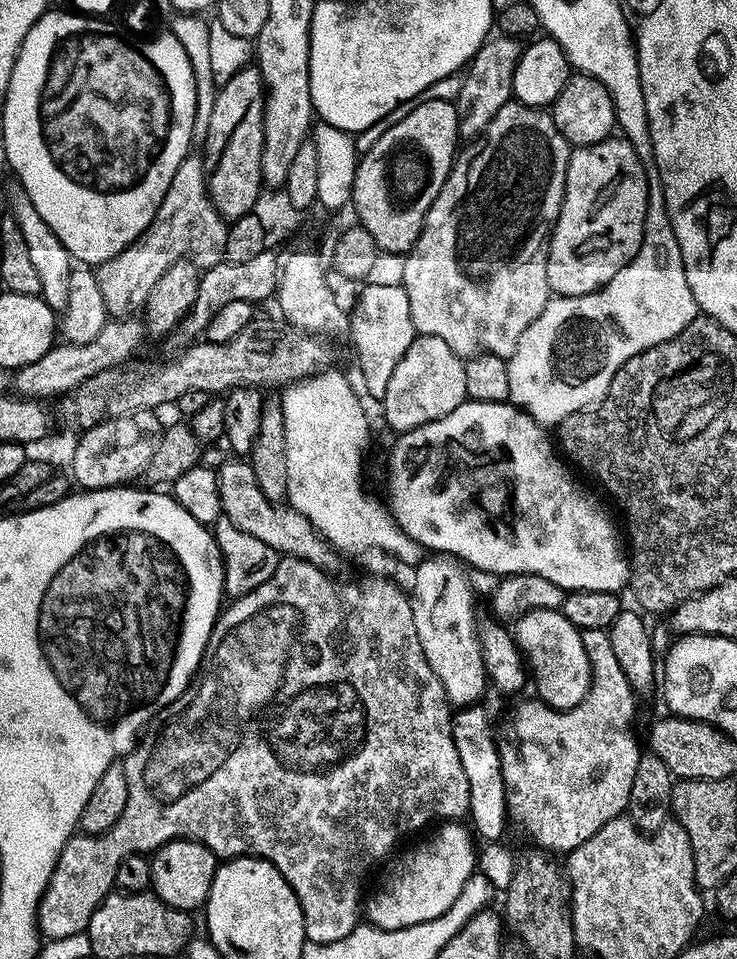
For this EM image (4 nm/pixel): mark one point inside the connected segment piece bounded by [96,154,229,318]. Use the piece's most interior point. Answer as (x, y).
(186, 225)

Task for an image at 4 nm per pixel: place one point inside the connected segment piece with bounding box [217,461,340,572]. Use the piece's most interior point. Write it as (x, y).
(281, 527)

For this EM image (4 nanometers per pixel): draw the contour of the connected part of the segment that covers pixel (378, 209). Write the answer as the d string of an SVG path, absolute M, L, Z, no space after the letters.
M424 100L417 103L409 116L392 124L372 144L368 153L359 157L351 203L356 205L357 218L370 232L381 253L412 251L424 219L457 155L458 114L450 100Z

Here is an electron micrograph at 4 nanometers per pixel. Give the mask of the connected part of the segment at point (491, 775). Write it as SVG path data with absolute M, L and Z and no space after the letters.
M464 706L452 717L452 737L458 750L466 782L470 786L468 816L475 835L484 842L496 842L506 825L507 804L504 801L504 782L500 774L500 750L498 736L492 732L492 720L481 706Z

